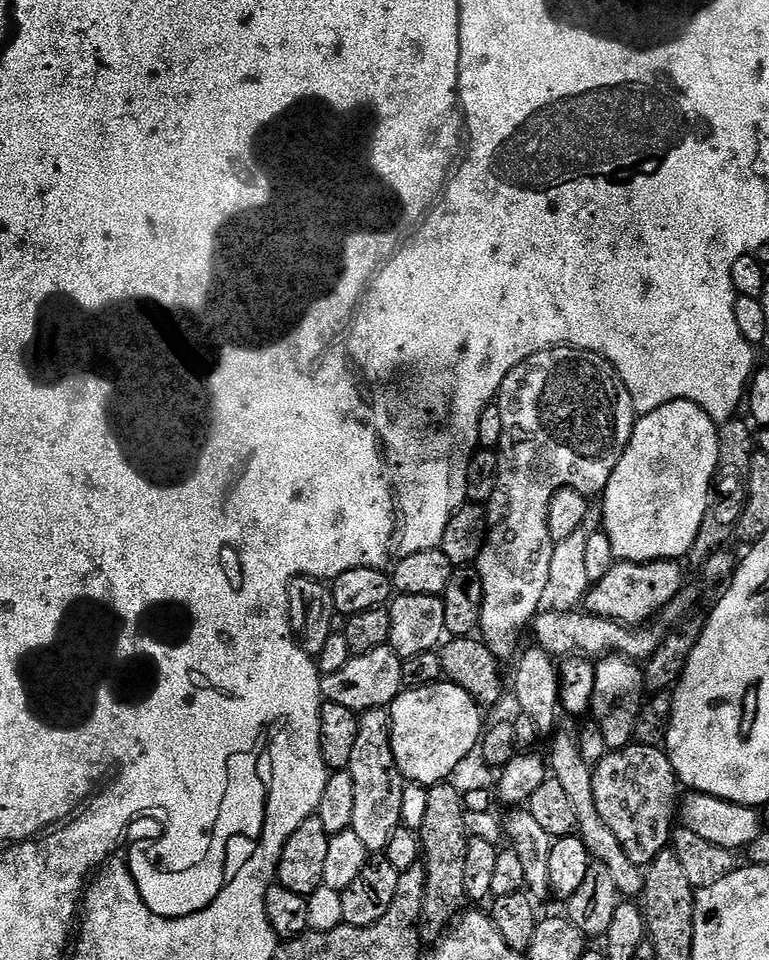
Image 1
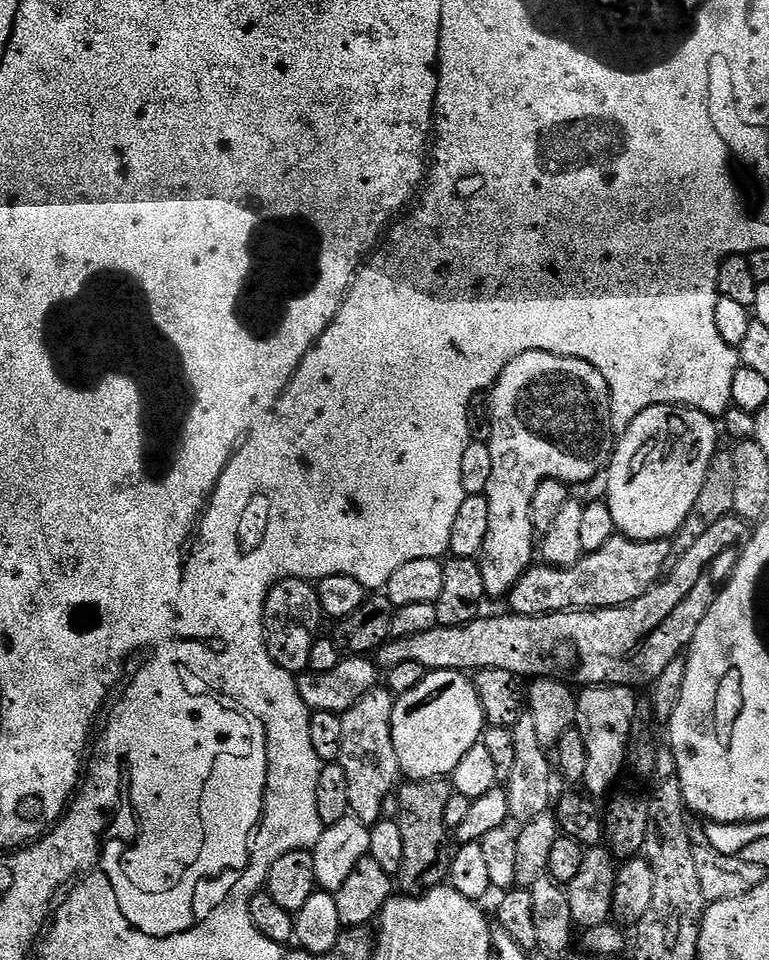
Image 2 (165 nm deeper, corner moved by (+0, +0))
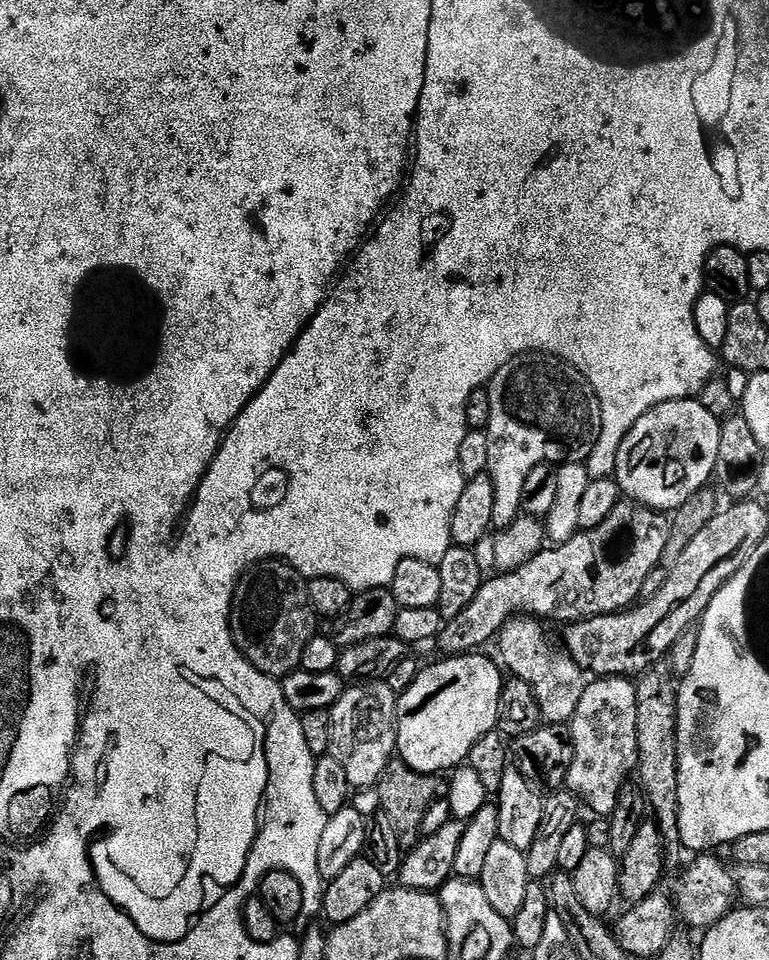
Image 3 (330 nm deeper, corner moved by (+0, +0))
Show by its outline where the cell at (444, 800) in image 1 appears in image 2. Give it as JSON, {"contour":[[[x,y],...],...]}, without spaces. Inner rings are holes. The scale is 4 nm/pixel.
{"contour":[[[441,778],[439,780],[408,780],[401,783],[398,788],[398,806],[400,807],[398,823],[402,830],[402,870],[398,877],[398,888],[403,895],[406,896],[423,896],[425,892],[430,891],[432,888],[441,887],[448,880],[448,867],[452,865],[452,856],[450,855],[450,848],[448,852],[448,836],[450,840],[450,824],[448,828],[448,820],[444,815],[448,812],[448,803],[454,800],[454,789],[452,781],[448,778]]]}

